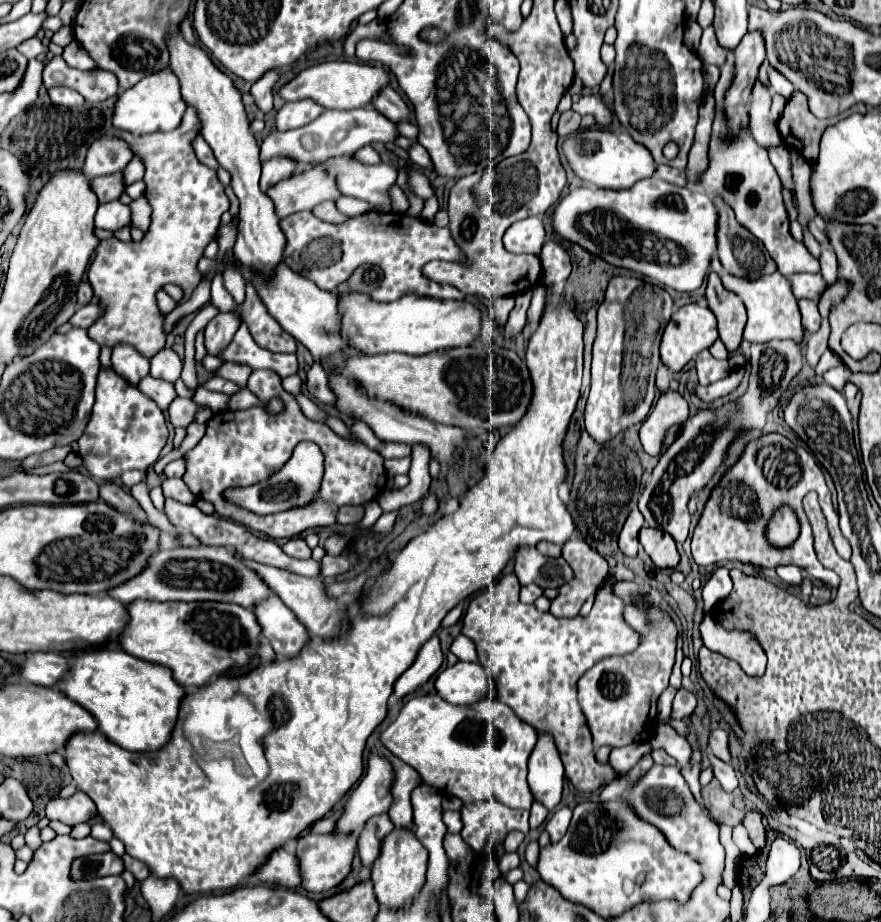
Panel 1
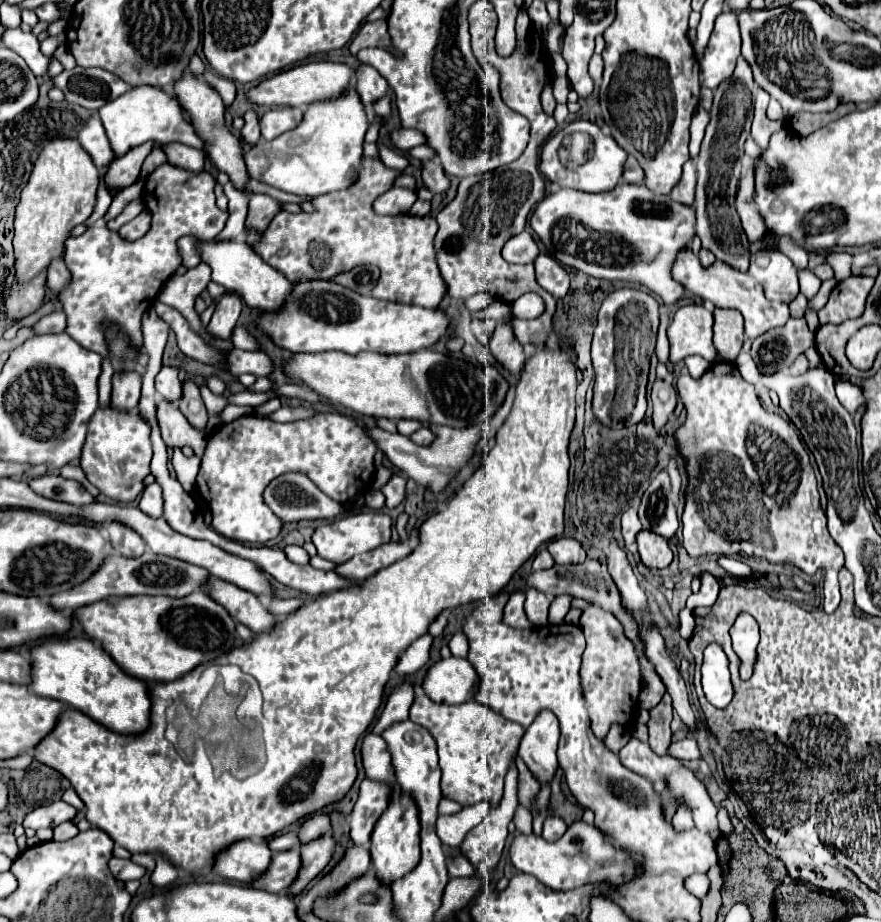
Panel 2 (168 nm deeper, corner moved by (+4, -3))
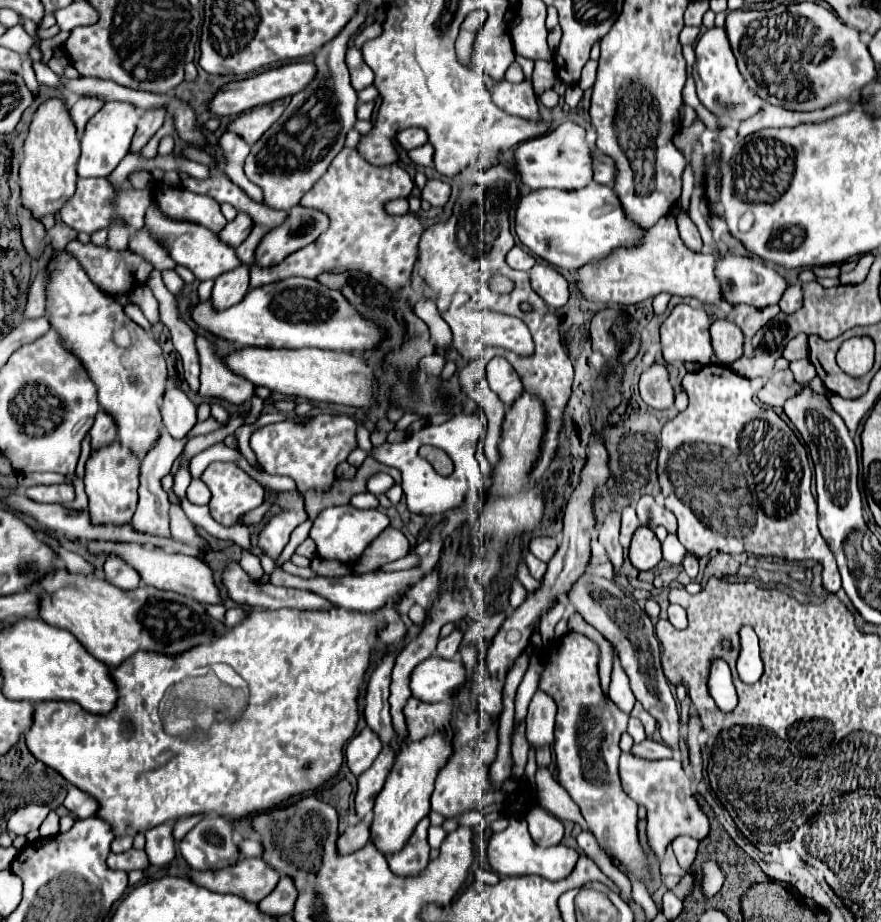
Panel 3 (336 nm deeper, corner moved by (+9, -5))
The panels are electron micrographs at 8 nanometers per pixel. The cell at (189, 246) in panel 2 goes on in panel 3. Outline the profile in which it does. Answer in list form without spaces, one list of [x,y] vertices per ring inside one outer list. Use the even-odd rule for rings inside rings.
[[[141,229],[137,233],[137,237],[133,237],[129,241],[129,247],[131,251],[135,251],[137,255],[141,255],[143,259],[147,259],[149,263],[153,263],[159,271],[163,269],[173,269],[175,267],[175,261],[169,257],[169,253],[161,247],[161,243],[147,233],[147,229]]]

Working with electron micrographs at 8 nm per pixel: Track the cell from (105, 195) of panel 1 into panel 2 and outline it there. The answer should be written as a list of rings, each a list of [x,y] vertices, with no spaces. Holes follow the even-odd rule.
[[[144,143],[142,147],[134,147],[134,151],[128,151],[126,155],[118,157],[104,173],[106,189],[124,189],[132,185],[138,179],[142,161],[150,153],[150,149],[152,149],[152,143]]]

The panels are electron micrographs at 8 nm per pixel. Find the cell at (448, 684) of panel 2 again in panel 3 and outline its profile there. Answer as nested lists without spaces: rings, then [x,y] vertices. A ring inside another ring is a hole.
[[[431,655],[413,669],[409,677],[409,689],[413,697],[425,703],[441,703],[449,701],[465,681],[467,671],[461,661]]]

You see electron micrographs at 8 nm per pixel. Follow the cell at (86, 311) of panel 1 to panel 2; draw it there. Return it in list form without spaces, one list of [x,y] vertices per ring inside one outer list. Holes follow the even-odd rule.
[[[62,311],[46,315],[34,325],[36,333],[62,333],[64,329],[66,329],[66,315]]]

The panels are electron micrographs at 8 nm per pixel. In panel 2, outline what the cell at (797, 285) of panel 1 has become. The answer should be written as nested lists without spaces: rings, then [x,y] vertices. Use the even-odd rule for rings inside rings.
[[[758,251],[750,259],[750,275],[754,275],[764,291],[766,297],[772,301],[790,303],[798,295],[798,275],[794,263],[780,251]]]

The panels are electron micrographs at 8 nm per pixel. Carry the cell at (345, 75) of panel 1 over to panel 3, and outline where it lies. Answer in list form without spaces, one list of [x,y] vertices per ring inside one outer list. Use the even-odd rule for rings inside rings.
[[[299,61],[299,63],[289,63],[289,65],[281,65],[281,67],[275,67],[269,71],[263,71],[259,75],[253,75],[253,77],[247,77],[241,81],[225,83],[209,101],[209,111],[213,115],[239,115],[239,113],[249,111],[257,105],[273,103],[277,99],[289,97],[291,93],[297,93],[297,89],[303,89],[313,79],[313,73],[317,73],[313,63]]]

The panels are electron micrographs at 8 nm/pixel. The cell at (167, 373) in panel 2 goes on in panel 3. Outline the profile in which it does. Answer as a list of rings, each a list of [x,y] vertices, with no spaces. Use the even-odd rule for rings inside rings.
[[[167,389],[165,397],[161,401],[161,413],[163,413],[163,425],[167,433],[175,439],[185,439],[193,425],[197,423],[195,405],[181,389]]]

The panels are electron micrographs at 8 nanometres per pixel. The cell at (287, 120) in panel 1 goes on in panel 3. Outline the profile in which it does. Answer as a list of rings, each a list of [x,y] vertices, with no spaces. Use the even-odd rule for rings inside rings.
[[[269,103],[269,105],[255,107],[251,111],[241,113],[239,117],[235,117],[227,125],[227,131],[239,135],[247,145],[253,145],[273,125],[273,121],[277,121],[277,117],[281,117],[283,109],[285,107],[281,103]]]

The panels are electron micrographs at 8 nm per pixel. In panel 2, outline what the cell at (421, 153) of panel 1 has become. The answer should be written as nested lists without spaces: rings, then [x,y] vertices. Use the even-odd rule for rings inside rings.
[[[422,161],[422,179],[424,179],[424,185],[434,193],[444,193],[450,187],[446,173],[434,161]]]

